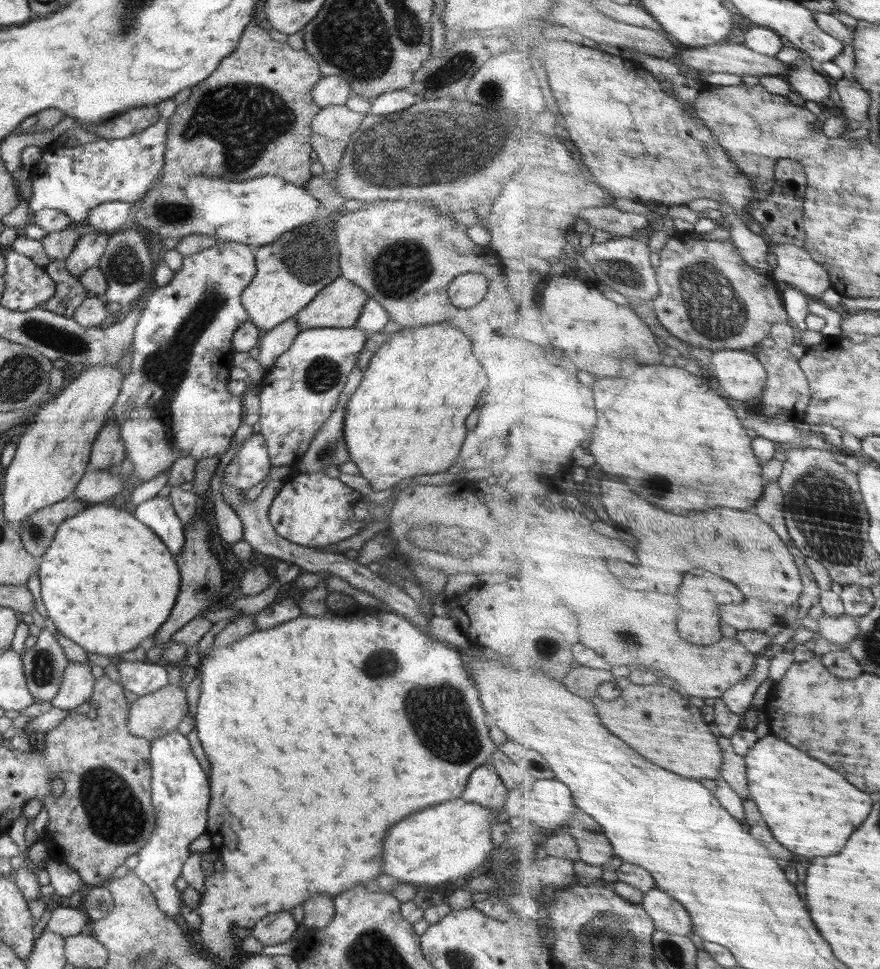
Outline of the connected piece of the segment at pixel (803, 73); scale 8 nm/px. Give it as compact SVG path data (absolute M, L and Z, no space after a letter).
M796 59L789 82L806 100L826 101L830 98L830 81L822 76L810 59Z

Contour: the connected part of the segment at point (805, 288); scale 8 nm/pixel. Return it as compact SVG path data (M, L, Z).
M793 244L774 247L778 267L772 277L787 284L796 284L801 291L814 297L823 295L833 287L833 277L824 264L817 262L806 248Z

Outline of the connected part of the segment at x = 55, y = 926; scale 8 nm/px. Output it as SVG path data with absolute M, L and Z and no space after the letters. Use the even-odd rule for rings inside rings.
M51 903L47 928L50 928L54 934L59 934L62 938L74 936L80 934L84 925L88 923L88 916L81 909Z

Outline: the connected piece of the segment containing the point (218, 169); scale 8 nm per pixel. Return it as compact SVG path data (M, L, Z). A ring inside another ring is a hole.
M265 24L246 25L234 51L222 59L218 70L206 82L192 86L190 98L178 104L176 112L170 116L159 180L172 187L182 187L192 174L202 173L232 182L272 175L296 186L305 186L312 178L311 124L321 109L314 102L311 90L322 74L314 58L304 52L295 50L284 41L272 39Z

